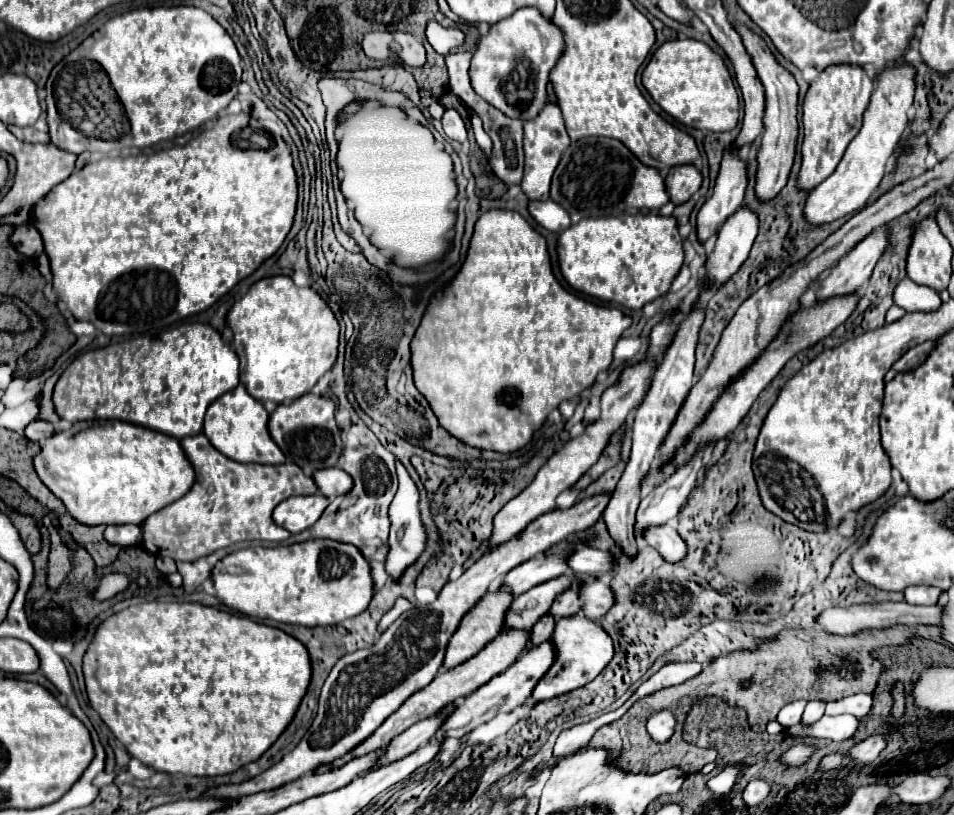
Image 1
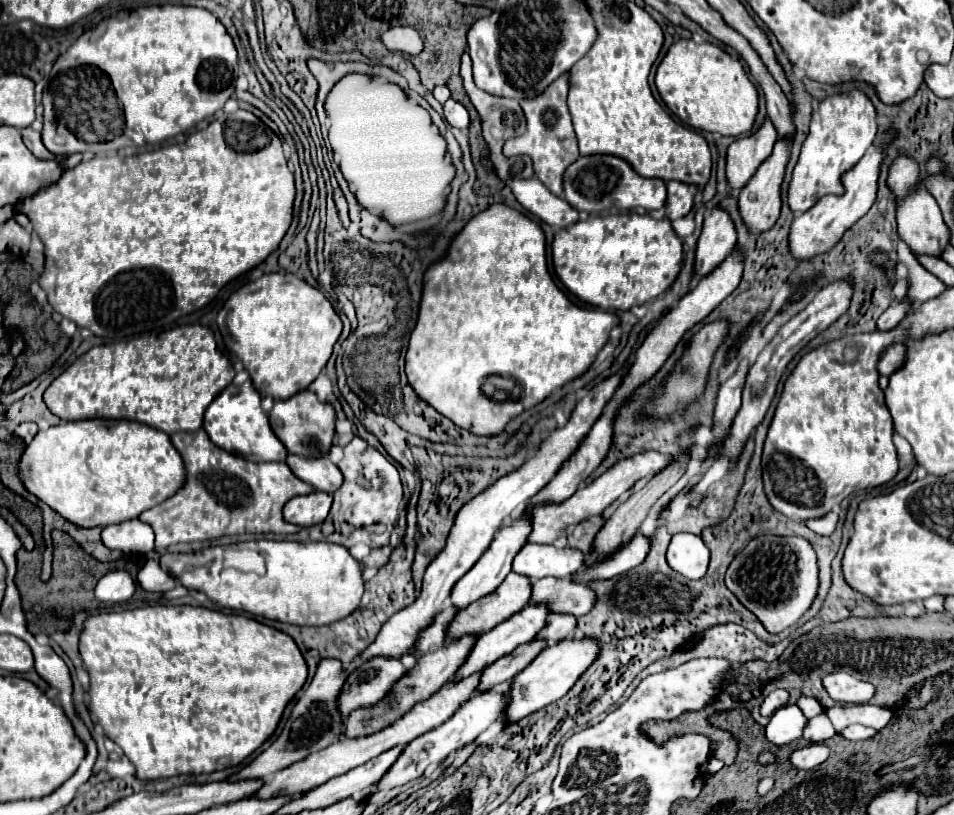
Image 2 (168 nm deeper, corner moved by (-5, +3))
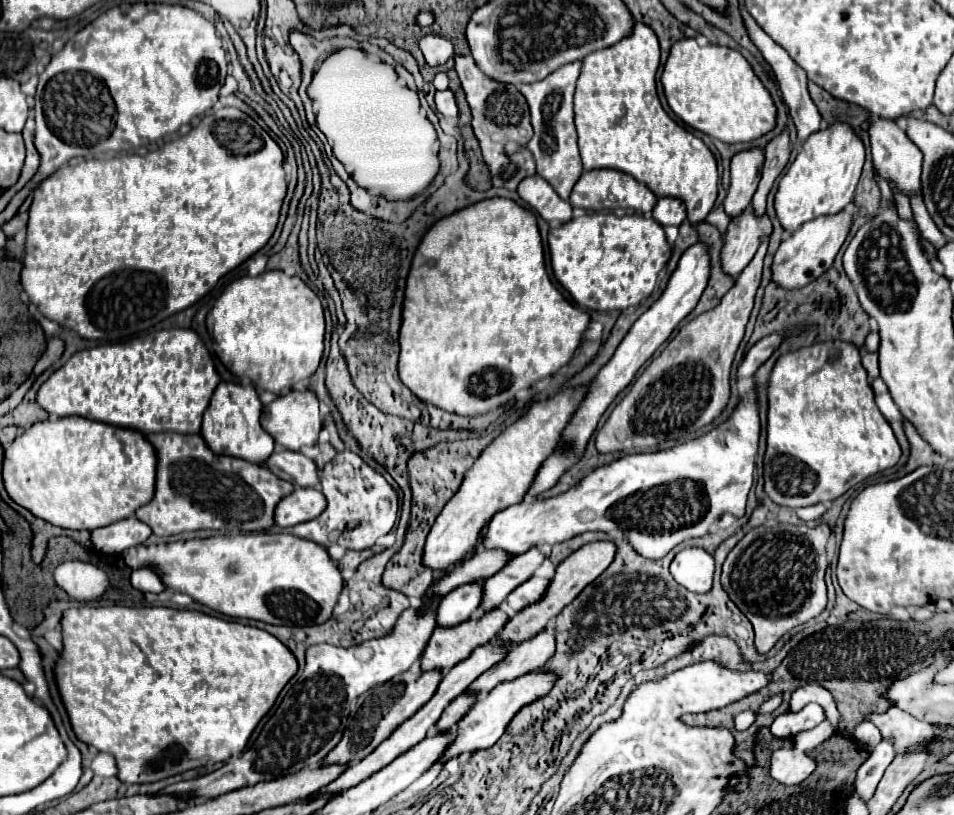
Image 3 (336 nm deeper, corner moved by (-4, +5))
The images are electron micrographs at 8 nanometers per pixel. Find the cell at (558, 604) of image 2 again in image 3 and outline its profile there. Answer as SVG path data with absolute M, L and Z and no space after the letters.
M537 573L531 575L531 579L527 579L525 583L521 583L521 585L519 585L515 591L511 591L511 595L507 597L509 609L513 609L515 613L519 613L519 611L523 611L523 609L529 607L529 605L539 603L539 601L545 597L549 585L551 585L551 577L549 577L549 575L537 575Z

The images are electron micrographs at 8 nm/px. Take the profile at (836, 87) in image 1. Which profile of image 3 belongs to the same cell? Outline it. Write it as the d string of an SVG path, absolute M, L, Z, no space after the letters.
M835 121L829 127L815 131L805 139L803 149L797 159L791 163L789 171L779 181L779 191L775 195L775 211L781 225L787 231L795 231L805 221L823 215L837 213L853 201L853 191L861 177L865 163L865 145L863 139L855 133L849 123Z

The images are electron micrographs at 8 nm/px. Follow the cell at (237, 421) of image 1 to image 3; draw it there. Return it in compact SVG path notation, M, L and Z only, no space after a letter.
M221 381L203 415L201 435L205 443L211 447L211 451L219 455L233 455L251 463L265 463L265 459L269 459L269 455L275 449L275 441L261 427L261 411L263 403L259 401L259 393L253 385Z

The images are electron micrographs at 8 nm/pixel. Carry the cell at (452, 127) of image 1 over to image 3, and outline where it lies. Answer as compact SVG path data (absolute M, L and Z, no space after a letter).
M449 89L435 93L435 105L437 105L439 113L443 113L445 117L459 117L459 109L455 105L455 97L453 97L453 93Z

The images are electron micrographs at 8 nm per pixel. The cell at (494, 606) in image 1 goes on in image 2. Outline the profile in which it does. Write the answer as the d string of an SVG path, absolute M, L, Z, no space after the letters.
M462 637L458 641L444 643L444 647L438 649L438 651L434 651L434 653L424 653L424 657L416 657L416 661L408 669L408 673L396 685L392 685L394 693L388 699L380 701L380 705L368 705L368 709L356 709L356 713L350 713L344 735L348 739L366 737L366 735L372 735L372 733L378 733L378 731L386 729L388 725L392 725L394 721L398 721L400 717L404 717L404 713L408 713L418 701L428 699L446 681L452 679L452 673L456 673L456 669L460 667L460 663L466 661L466 657L468 657L470 649L474 647L474 643L476 643L476 637Z

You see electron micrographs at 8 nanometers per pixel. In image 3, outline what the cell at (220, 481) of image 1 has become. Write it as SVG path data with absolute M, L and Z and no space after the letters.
M151 433L147 439L159 453L157 485L151 503L139 507L135 515L159 537L199 529L267 531L275 525L277 503L295 489L265 465L231 455L215 455L201 435Z

